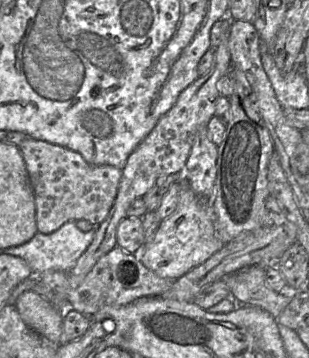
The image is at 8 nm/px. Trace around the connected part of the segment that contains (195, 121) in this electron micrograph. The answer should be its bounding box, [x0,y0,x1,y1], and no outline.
[69,33,231,287]

